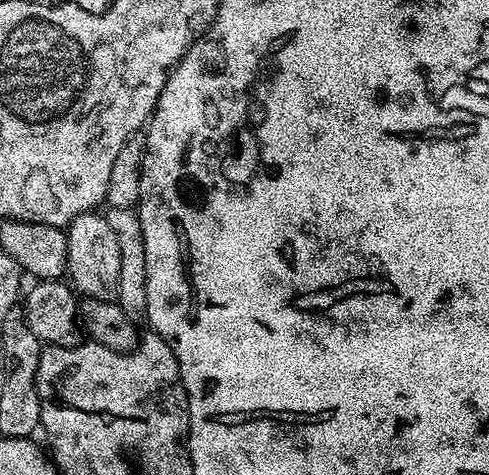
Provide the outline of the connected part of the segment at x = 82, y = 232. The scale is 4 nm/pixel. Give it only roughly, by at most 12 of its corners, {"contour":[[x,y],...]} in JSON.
{"contour":[[103,212],[66,227],[67,280],[81,298],[111,301],[122,255]]}

